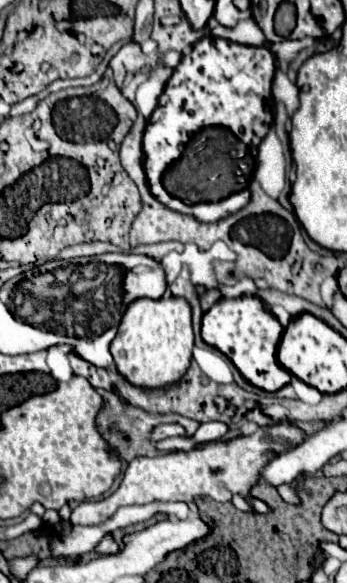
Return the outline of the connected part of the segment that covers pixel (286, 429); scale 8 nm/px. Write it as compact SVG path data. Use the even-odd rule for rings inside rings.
M284 423L276 427L258 427L252 435L242 435L230 441L216 441L208 443L194 451L176 451L156 457L136 457L130 461L124 481L120 487L102 501L84 501L72 511L72 525L100 525L108 521L116 509L124 505L146 505L152 501L194 501L196 497L204 495L214 501L226 503L232 495L248 495L250 487L256 485L256 471L264 467L268 461L264 451L274 451L276 455L284 449L284 445L296 445L306 435L298 429ZM212 467L220 467L220 475L212 479Z

